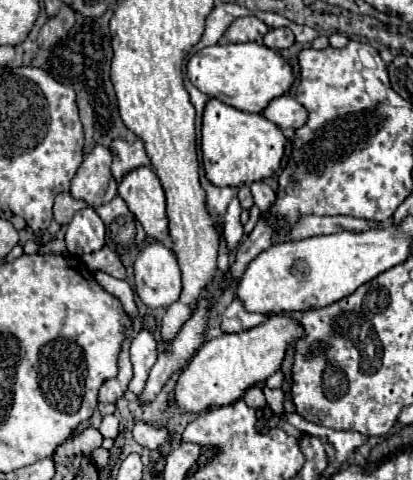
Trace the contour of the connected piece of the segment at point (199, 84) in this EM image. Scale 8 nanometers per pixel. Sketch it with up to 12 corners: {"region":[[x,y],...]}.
{"region":[[214,44],[186,64],[210,98],[262,112],[294,82],[264,44]]}

